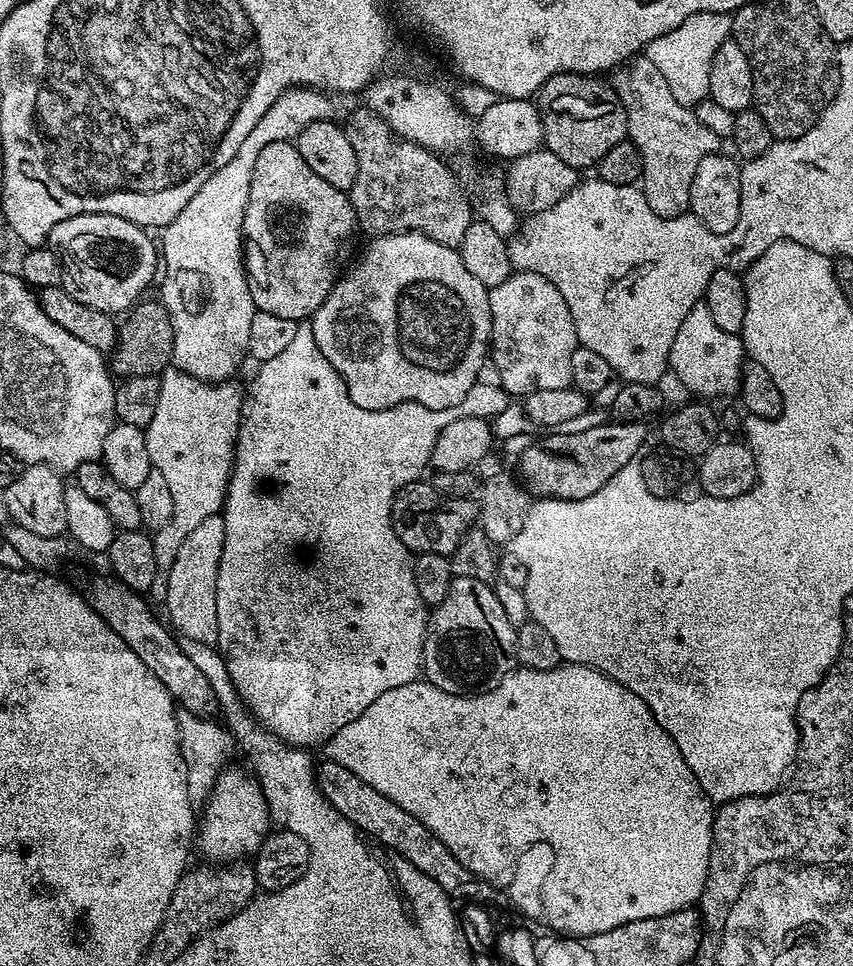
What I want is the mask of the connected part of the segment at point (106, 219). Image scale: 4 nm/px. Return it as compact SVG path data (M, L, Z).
M82 214L81 216L75 216L74 218L66 218L66 222L58 222L58 226L54 226L54 230L50 230L48 239L46 241L47 247L52 249L52 253L60 260L60 265L64 271L64 282L62 287L64 287L67 292L69 292L74 299L78 302L82 302L82 306L90 306L94 310L102 310L103 312L109 314L124 314L129 311L145 295L144 292L148 288L148 283L152 279L157 279L158 276L158 248L152 245L152 240L145 229L138 227L134 222L130 222L126 218L121 216L111 216L110 214Z

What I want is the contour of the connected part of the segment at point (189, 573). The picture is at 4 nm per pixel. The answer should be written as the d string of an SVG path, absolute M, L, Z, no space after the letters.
M223 515L206 518L189 536L179 541L176 557L168 568L168 616L171 627L196 646L215 646L218 642L218 606L216 583L218 562L222 562L222 546L226 542Z

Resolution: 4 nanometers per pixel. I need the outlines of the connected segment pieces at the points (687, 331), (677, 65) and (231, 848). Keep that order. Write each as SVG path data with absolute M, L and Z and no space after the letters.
M703 302L695 304L686 314L678 334L674 338L674 346L668 355L668 366L671 375L676 375L680 379L680 384L688 392L693 392L693 397L708 398L704 396L728 396L737 391L740 386L740 376L744 373L746 363L746 353L744 341L737 333L722 330L722 326L716 325L714 318L710 318L710 310Z
M699 12L694 14L685 24L654 38L646 49L646 55L654 66L666 78L666 86L670 86L670 94L674 94L682 106L695 109L696 104L709 99L710 62L714 54L718 54L718 46L730 39L732 18L727 12Z
M228 766L221 771L202 804L204 817L198 820L198 852L208 862L236 862L259 840L268 814L268 803L259 784L250 782L248 772Z

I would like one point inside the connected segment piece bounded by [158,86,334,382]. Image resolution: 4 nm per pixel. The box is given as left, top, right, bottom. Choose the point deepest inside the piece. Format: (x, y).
(205, 291)

